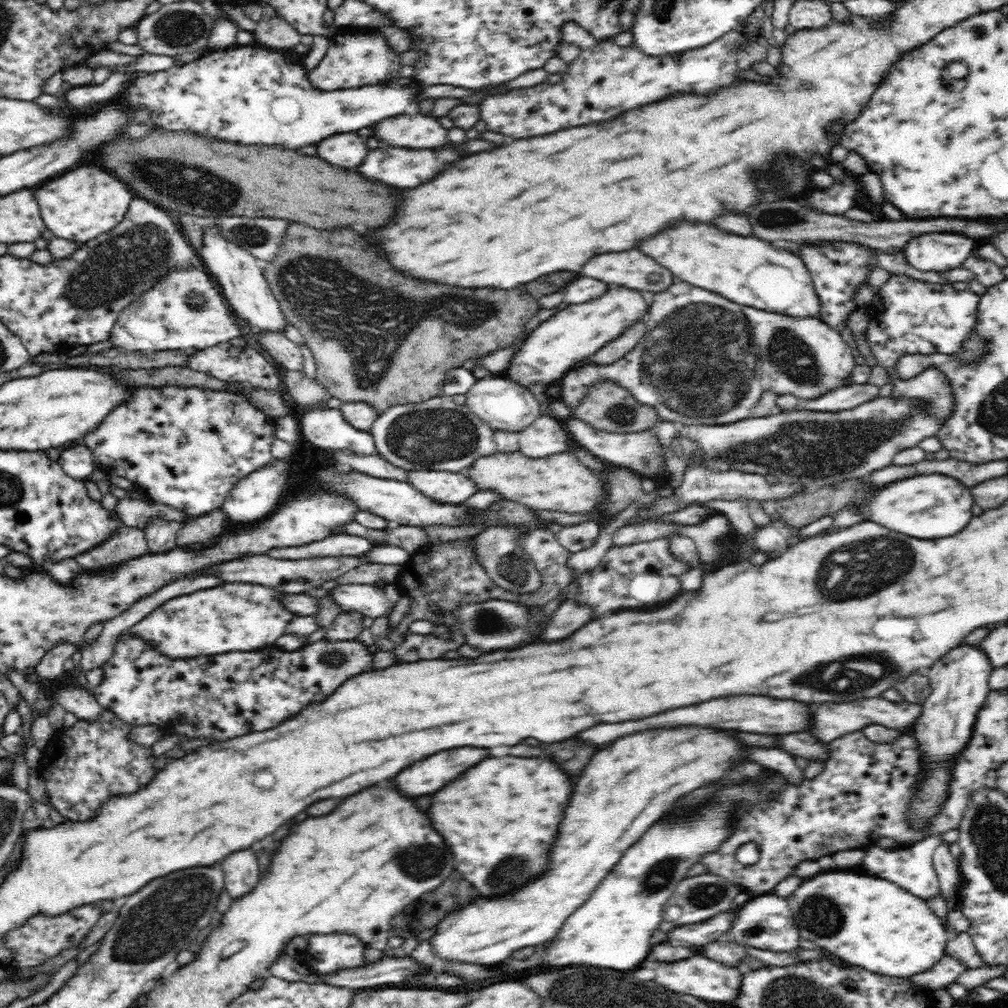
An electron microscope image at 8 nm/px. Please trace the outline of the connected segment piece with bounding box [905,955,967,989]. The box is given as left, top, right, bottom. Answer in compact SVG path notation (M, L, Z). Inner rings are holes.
M946 955L938 961L938 964L934 964L928 972L914 974L905 982L908 985L920 985L929 989L944 989L947 984L956 981L966 969L966 965L960 965L958 959Z

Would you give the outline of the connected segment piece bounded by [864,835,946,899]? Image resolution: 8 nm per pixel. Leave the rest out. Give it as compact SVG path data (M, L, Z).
M932 835L920 842L915 842L912 845L902 846L894 850L880 849L879 847L870 845L869 847L865 847L867 853L864 857L864 868L870 874L874 874L876 878L890 880L890 882L898 884L900 888L912 892L916 897L928 899L941 894L939 881L934 869L933 853L942 843L946 844L939 835Z

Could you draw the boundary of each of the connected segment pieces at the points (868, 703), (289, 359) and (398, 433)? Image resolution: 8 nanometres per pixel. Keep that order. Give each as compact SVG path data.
M884 697L860 699L845 703L822 703L814 711L813 729L811 733L822 742L831 743L833 740L851 732L862 731L870 724L880 724L886 728L894 728L901 734L911 734L916 721L919 721L923 705L914 703L890 702Z
M260 330L253 332L256 340L273 356L281 370L302 371L302 354L298 345L283 333L273 330Z
M449 395L386 410L372 424L369 431L374 439L377 455L406 471L440 470L457 472L468 470L478 458L496 454L495 431L465 406L458 406Z

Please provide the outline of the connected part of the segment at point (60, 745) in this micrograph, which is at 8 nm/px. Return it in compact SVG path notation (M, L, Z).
M102 710L98 720L93 723L78 719L72 728L56 731L50 743L42 750L42 760L38 767L46 781L45 790L49 794L50 807L56 808L65 819L88 820L108 798L118 794L132 794L146 786L157 773L152 767L155 758L150 747L140 747L128 739L130 730L130 725L120 721L112 711Z

